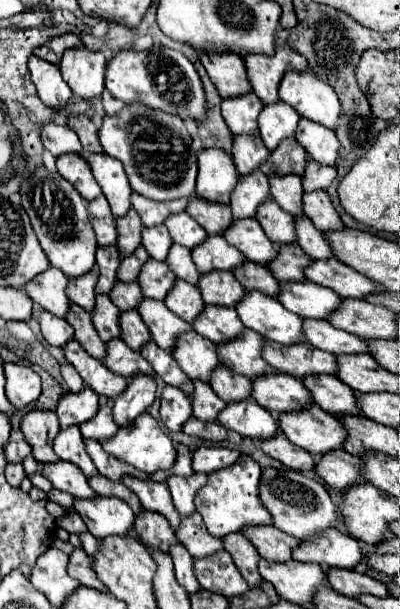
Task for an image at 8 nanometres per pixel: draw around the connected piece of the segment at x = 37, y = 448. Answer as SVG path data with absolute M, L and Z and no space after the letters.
M30 410L24 414L20 430L24 432L26 442L32 446L32 454L40 464L60 460L52 450L52 442L60 432L58 418L52 410Z

